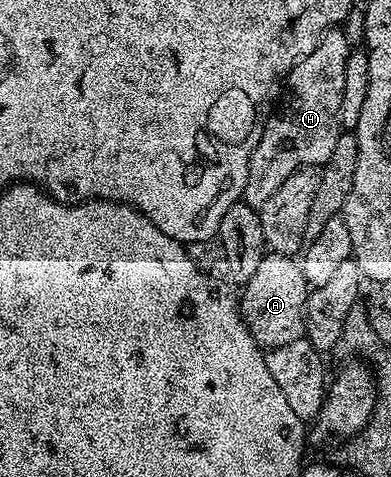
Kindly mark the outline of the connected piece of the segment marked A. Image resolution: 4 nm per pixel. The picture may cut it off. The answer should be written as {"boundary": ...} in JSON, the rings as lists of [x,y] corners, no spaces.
{"boundary":[[[266,252],[263,260],[259,260],[259,268],[255,268],[255,276],[244,283],[245,290],[239,294],[239,309],[241,319],[247,324],[251,336],[256,340],[258,346],[265,350],[283,348],[283,344],[291,344],[295,340],[305,337],[305,301],[311,287],[301,271],[301,263],[296,257],[288,254],[274,254]]]}

